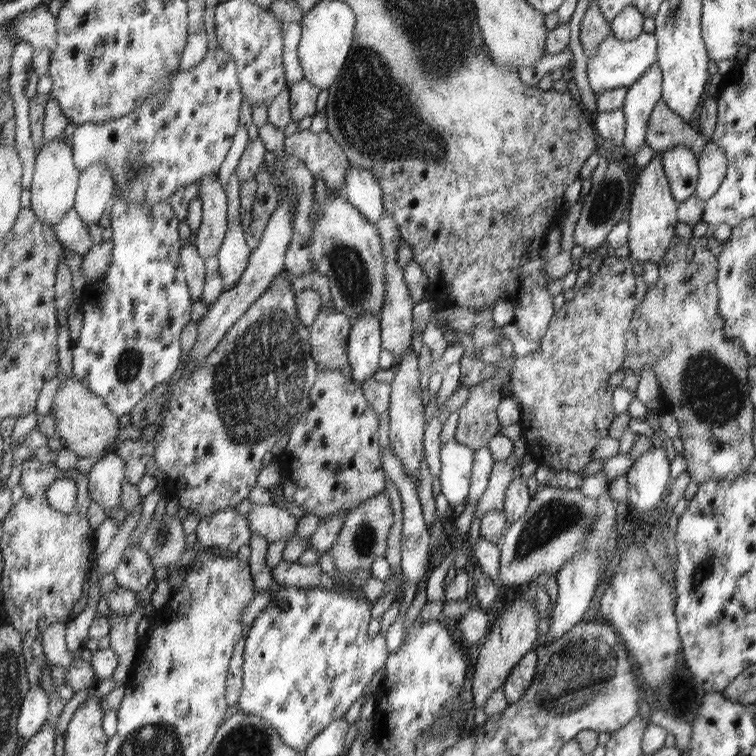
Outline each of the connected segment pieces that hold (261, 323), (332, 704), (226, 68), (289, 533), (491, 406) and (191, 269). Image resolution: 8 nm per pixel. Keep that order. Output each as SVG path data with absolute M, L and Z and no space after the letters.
M286 269L274 277L270 288L218 342L204 363L188 376L182 373L172 388L171 399L166 402L168 410L162 418L162 429L153 439L125 439L117 445L115 454L125 460L125 478L132 485L138 486L138 481L148 474L146 467L156 464L175 481L180 505L200 517L236 508L238 502L248 498L258 481L260 460L300 420L321 369L309 346L309 328L299 319L296 293L290 285L293 277Z
M281 586L278 592L274 592L273 597L264 610L254 619L250 626L250 632L246 634L244 640L244 675L242 678L242 692L236 705L237 710L245 714L252 714L258 718L264 719L281 736L288 746L293 746L294 750L302 752L309 748L310 743L330 725L330 722L339 720L348 712L348 708L362 696L366 684L372 680L376 670L385 666L390 654L386 646L386 636L377 634L374 638L368 635L368 626L373 616L372 603L365 598L358 598L350 593L337 592L326 588L316 588L312 590L299 589L296 587Z
M222 47L209 50L201 63L193 69L174 76L170 82L170 92L166 98L156 102L144 102L132 113L118 118L110 118L102 124L84 123L75 128L69 138L73 147L73 158L78 170L84 171L96 161L106 161L113 172L115 192L123 192L121 198L155 204L167 200L180 186L197 184L212 171L219 171L232 144L232 137L240 126L240 106L244 98L236 61Z
M253 505L248 514L252 534L264 536L269 543L295 536L298 519L278 505Z
M486 380L482 386L468 389L468 400L457 408L459 413L455 439L473 452L486 446L488 441L500 434L496 408L504 397L492 392L492 380Z
M192 238L180 243L182 266L185 268L185 280L193 292L193 300L200 302L206 282L205 259L202 259L194 247Z

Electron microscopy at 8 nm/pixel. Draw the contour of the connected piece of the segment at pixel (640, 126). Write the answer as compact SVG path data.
M658 63L646 70L645 76L628 87L622 111L626 117L622 150L628 161L642 144L646 144L646 127L650 113L662 98L662 71Z

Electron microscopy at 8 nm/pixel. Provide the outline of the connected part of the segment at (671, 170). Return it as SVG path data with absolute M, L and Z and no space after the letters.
M686 146L664 150L662 164L669 178L669 187L673 188L673 198L678 203L690 199L697 190L699 180L699 164L694 151Z

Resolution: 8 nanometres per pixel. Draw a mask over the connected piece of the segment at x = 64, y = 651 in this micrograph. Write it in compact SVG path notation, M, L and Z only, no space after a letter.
M42 620L39 629L42 632L42 649L47 662L66 669L74 660L66 645L66 621L48 623Z

